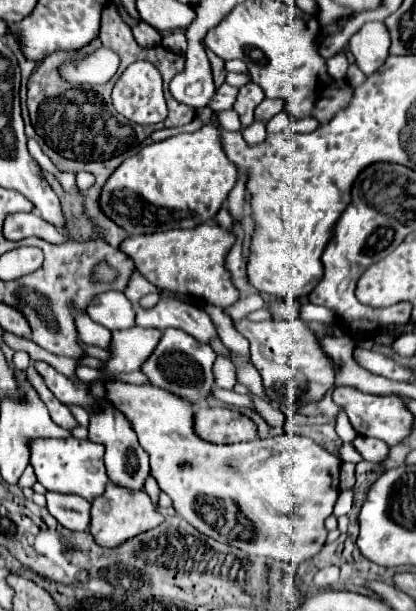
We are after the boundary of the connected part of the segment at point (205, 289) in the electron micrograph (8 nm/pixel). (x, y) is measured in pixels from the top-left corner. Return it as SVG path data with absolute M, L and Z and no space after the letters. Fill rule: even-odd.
M216 222L186 228L186 230L166 230L166 232L154 232L154 234L142 234L142 236L126 238L120 244L120 250L124 250L124 254L128 254L134 260L136 268L150 282L146 278L142 278L138 270L134 270L134 274L128 280L128 286L126 286L124 294L132 304L138 304L138 300L144 294L158 292L156 286L160 286L160 288L166 288L166 290L196 296L196 298L200 298L204 302L210 302L214 306L222 306L238 322L246 314L250 314L250 312L254 312L258 308L264 308L264 300L262 300L262 296L258 292L240 296L238 288L234 286L232 274L224 266L224 260L226 260L230 248L234 244L236 244L236 234L232 230L224 230Z

